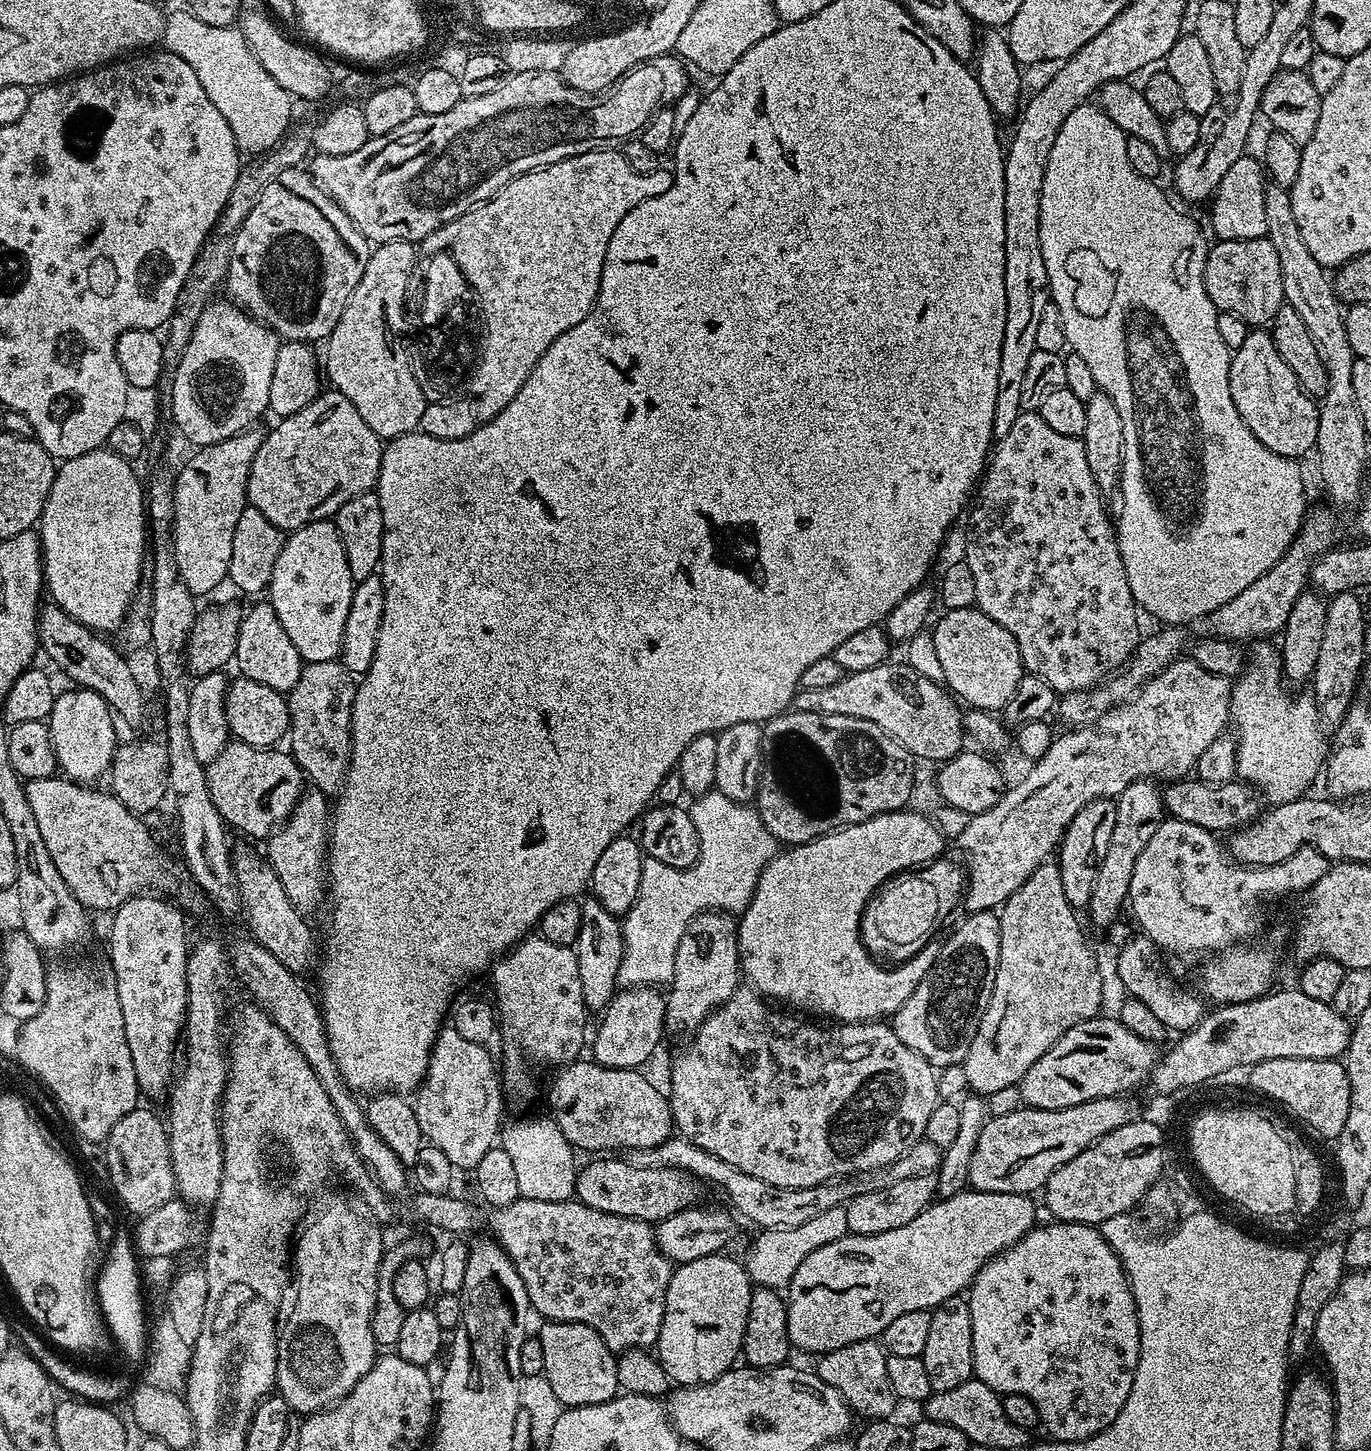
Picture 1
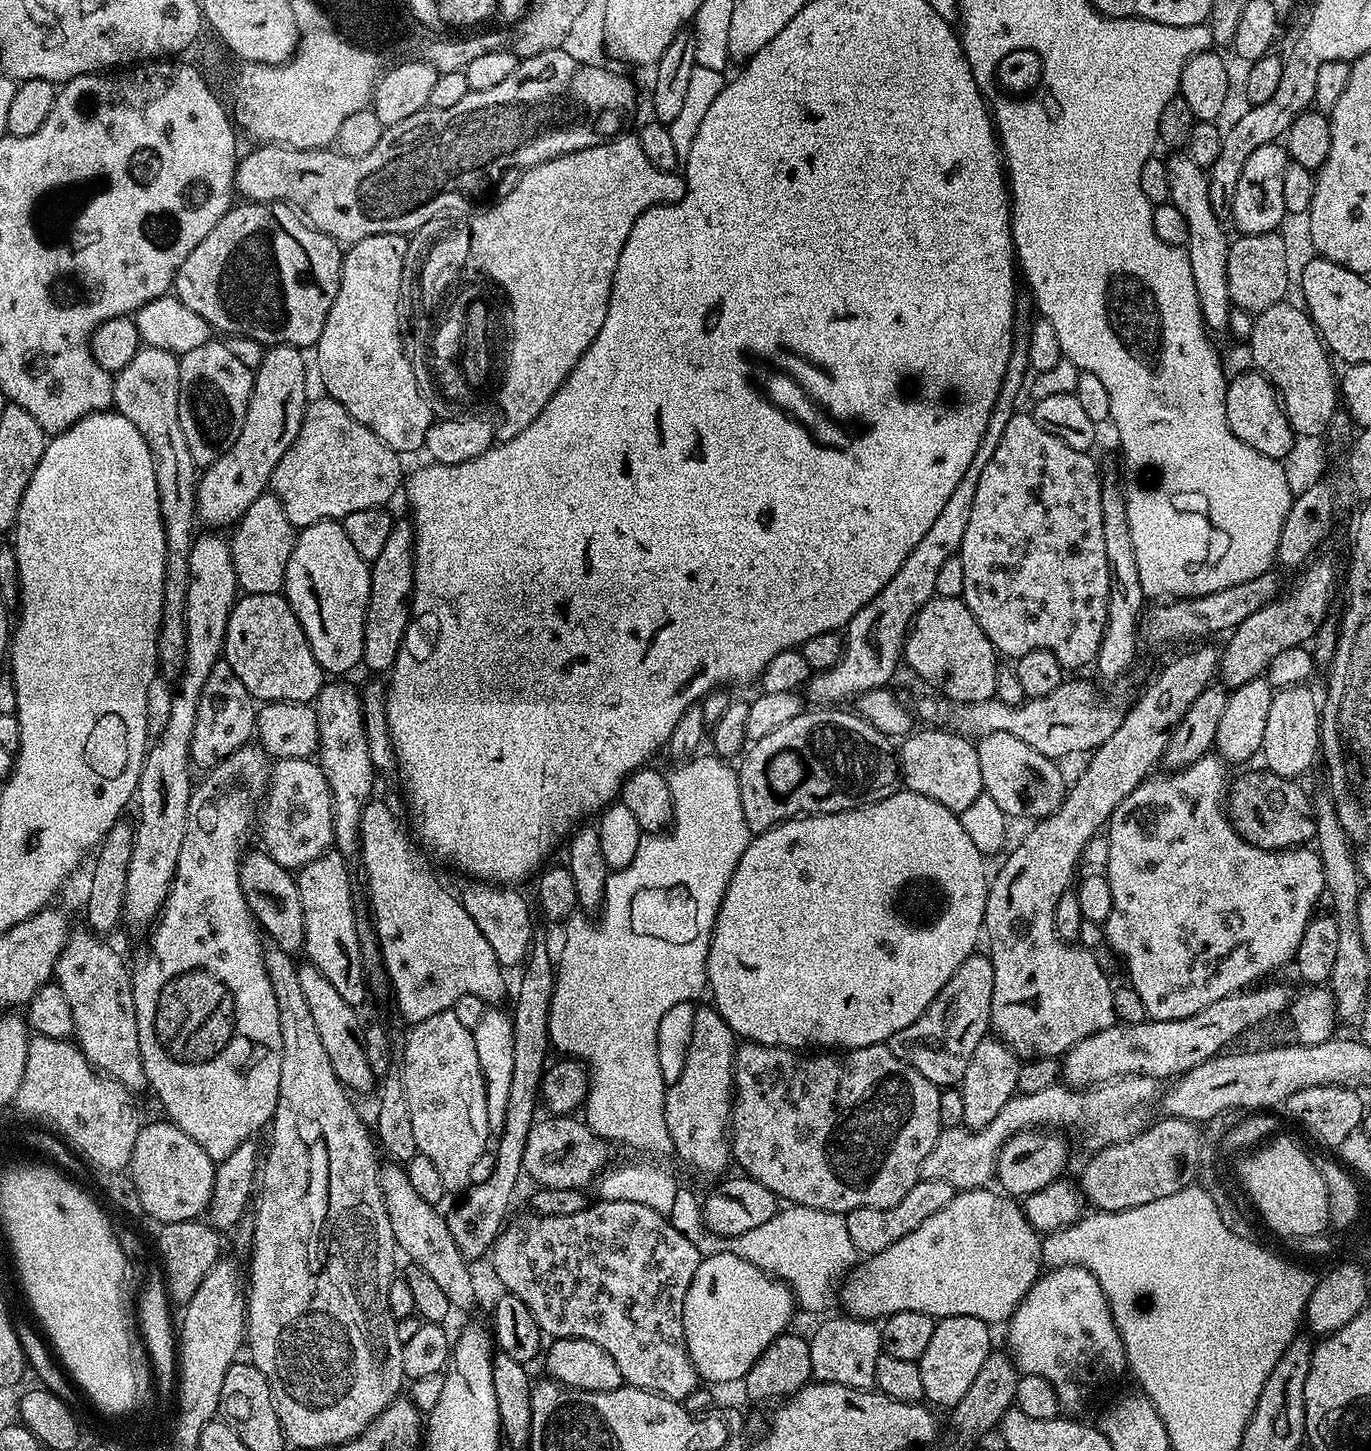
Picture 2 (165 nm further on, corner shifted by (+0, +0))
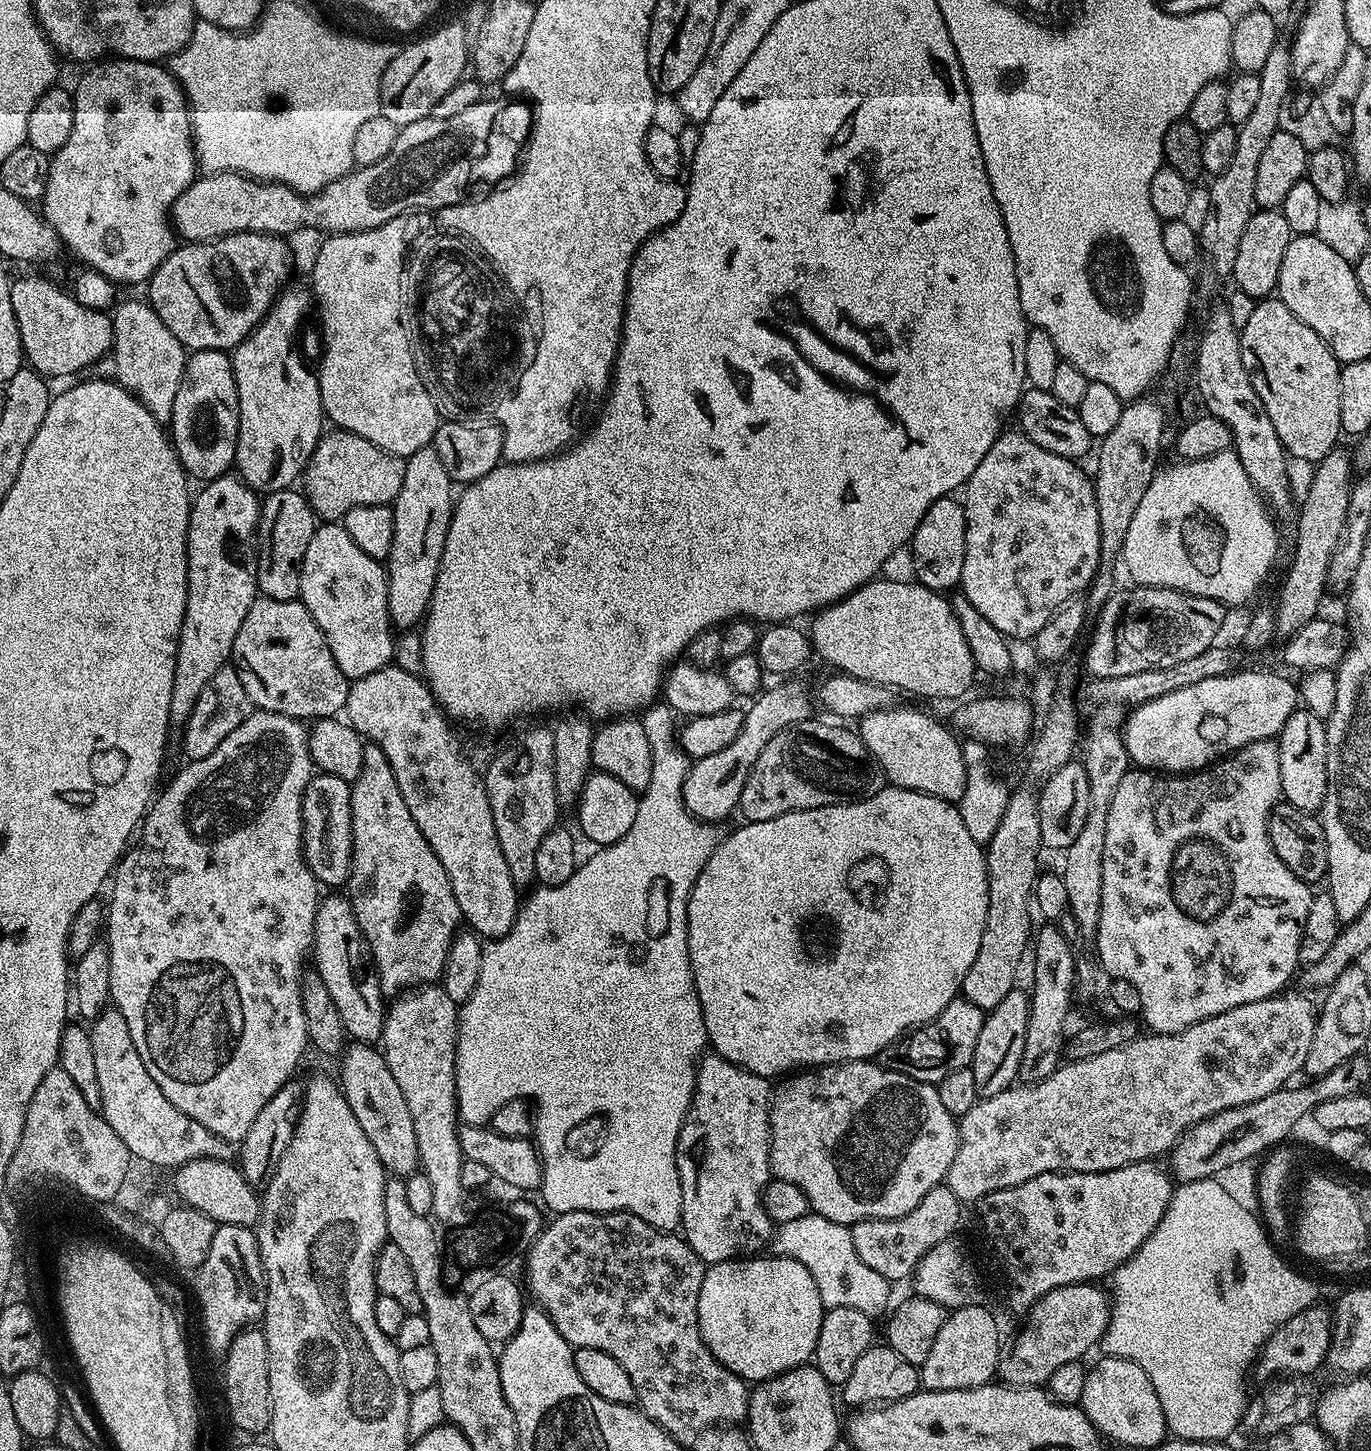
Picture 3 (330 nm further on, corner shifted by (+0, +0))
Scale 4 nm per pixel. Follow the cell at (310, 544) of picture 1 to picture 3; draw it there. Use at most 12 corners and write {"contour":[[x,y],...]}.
{"contour":[[314,530],[298,599],[349,682],[393,663],[385,565]]}

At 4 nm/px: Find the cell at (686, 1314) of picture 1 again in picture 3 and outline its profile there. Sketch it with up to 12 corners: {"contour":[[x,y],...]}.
{"contour":[[775,1254],[707,1265],[698,1326],[746,1382],[813,1359],[825,1311]]}

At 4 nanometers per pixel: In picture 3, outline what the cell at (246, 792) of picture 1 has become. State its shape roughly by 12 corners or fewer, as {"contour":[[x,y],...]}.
{"contour":[[349,781],[304,790],[304,857],[329,889],[352,871]]}

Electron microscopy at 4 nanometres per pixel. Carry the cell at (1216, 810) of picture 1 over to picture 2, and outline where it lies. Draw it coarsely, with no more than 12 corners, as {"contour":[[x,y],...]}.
{"contour":[[1235,777],[1226,811],[1267,852],[1311,845],[1314,804],[1295,779]]}

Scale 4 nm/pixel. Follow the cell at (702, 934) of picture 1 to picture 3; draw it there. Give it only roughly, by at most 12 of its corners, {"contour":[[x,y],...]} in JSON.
{"contour":[[700,1057],[680,1228],[705,1265],[769,1247],[773,1085]]}

